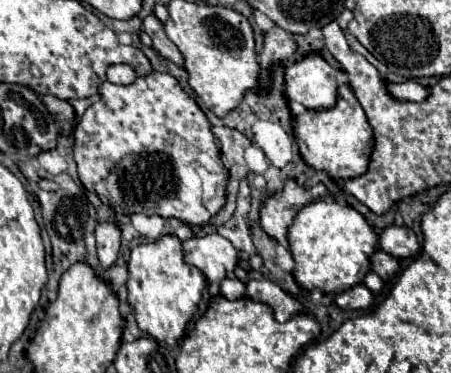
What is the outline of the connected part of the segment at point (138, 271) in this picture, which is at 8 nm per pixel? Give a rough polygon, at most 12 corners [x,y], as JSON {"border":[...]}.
{"border":[[172,235],[132,249],[138,327],[176,345],[206,279]]}

